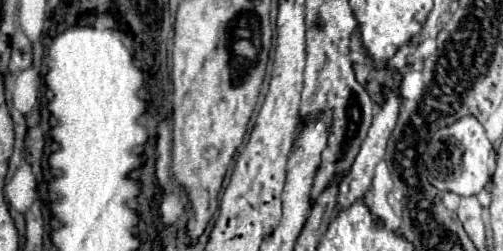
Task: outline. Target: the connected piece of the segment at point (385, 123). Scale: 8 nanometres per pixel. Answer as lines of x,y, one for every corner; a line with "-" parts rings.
395,86
395,90
387,96
385,104
381,108
377,108
375,116
373,116
373,122
371,122
371,128
361,144
361,150
349,170
349,174
343,178
343,182
339,184
339,206
347,208
351,206
351,202
355,200
361,200
365,196
365,192
369,190
371,186
371,180
373,180
373,174
375,174
375,166
377,162
383,160
385,156
385,148
387,148
387,142
389,142
389,136
397,124
397,118
399,118
399,108
401,108
401,86

